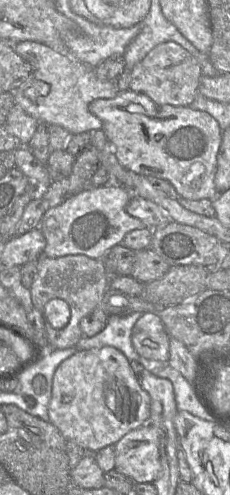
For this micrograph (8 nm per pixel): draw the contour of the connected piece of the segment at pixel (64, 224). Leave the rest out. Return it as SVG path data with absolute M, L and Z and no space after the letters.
M122 186L90 188L46 210L39 226L46 239L42 255L52 258L84 255L102 259L109 249L122 244L126 234L146 227L143 221L126 211L132 196L133 194Z

